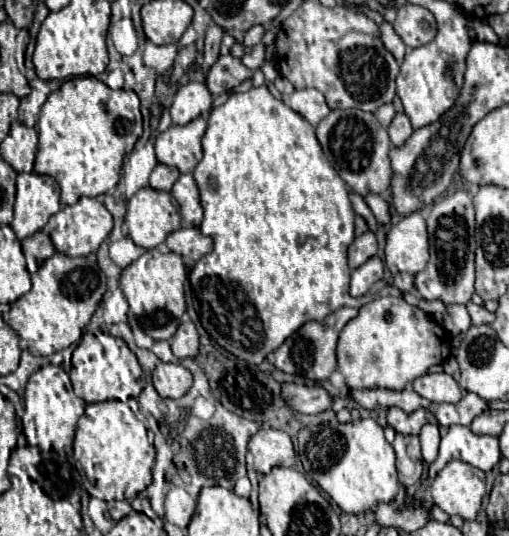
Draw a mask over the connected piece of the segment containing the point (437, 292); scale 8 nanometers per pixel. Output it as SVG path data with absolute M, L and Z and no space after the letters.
M458 189L452 195L442 197L434 203L428 217L428 235L430 235L430 261L424 271L416 275L416 291L432 301L440 299L444 303L466 305L474 293L474 205L472 197Z

